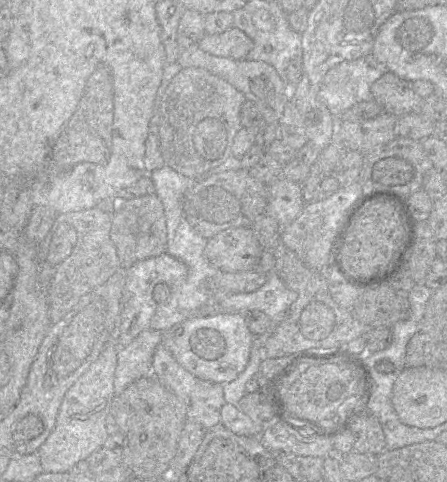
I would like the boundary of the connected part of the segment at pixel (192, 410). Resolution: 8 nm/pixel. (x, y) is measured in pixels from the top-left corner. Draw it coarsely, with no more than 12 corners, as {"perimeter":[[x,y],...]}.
{"perimeter":[[162,343],[151,375],[182,400],[188,420],[220,424],[223,385],[203,380]]}

